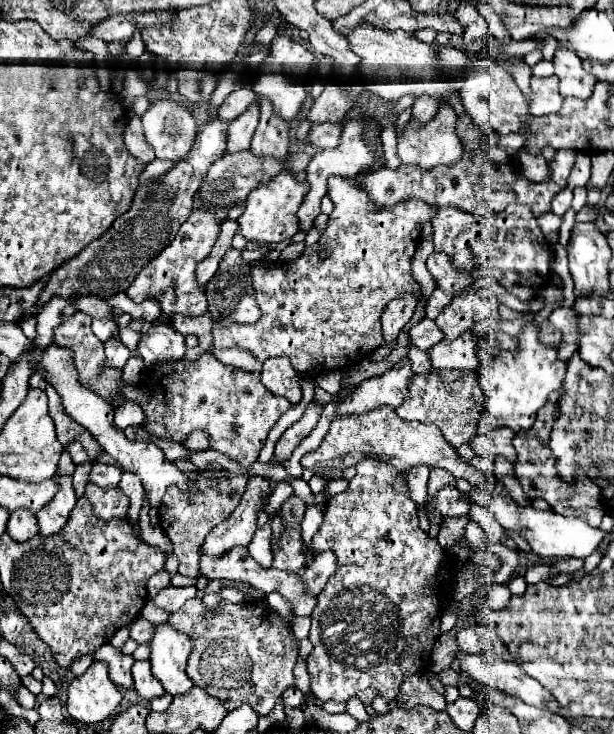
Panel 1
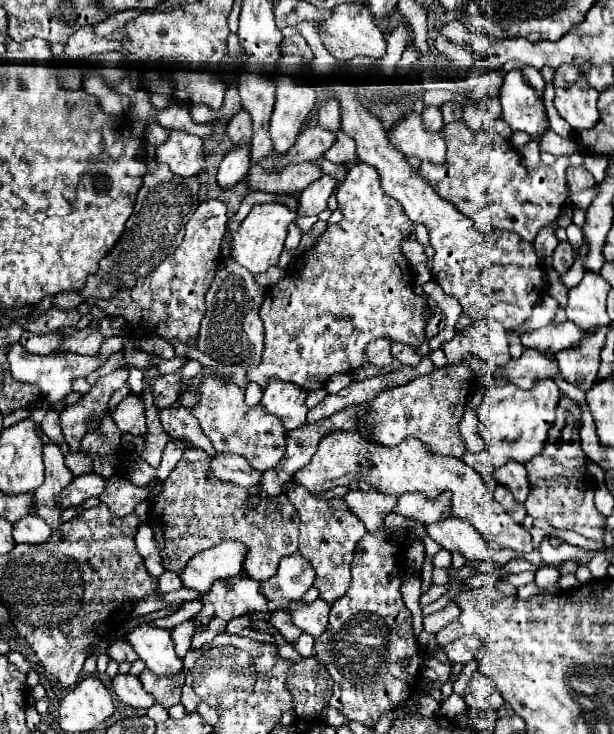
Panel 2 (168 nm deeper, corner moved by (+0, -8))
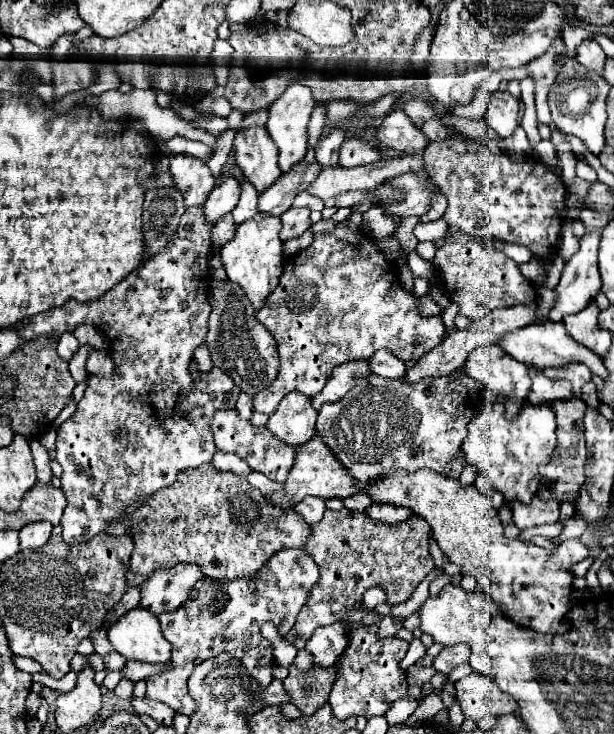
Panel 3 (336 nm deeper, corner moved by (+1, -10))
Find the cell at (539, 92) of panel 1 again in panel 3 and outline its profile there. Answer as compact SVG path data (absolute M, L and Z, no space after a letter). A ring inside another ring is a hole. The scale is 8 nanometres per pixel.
M493 92L487 110L487 124L499 136L513 136L515 128L519 126L519 98L511 96L509 92Z

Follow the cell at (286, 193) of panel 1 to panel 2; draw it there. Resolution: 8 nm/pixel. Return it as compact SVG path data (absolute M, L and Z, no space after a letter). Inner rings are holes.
M256 204L244 218L240 230L232 236L232 258L252 274L262 274L270 266L276 266L292 220L296 220L296 210L290 210L284 204Z

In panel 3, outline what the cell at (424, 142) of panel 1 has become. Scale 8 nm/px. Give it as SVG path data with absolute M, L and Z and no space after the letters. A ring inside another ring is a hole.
M391 110L385 116L383 124L377 130L377 140L381 148L403 156L423 154L429 144L427 136L411 122L403 110Z

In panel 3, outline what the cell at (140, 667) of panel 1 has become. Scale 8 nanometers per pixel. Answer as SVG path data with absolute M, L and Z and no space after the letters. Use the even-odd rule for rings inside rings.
M279 550L273 558L259 570L257 578L249 580L233 580L221 582L213 578L203 578L193 588L193 594L173 612L165 612L159 616L163 636L171 642L173 648L173 670L147 678L147 696L151 700L159 700L169 704L179 714L193 712L193 700L187 694L187 680L193 668L217 656L219 652L231 652L235 658L243 660L243 666L253 676L253 690L261 690L273 680L271 664L273 664L273 648L269 640L265 640L259 628L271 620L277 624L279 634L285 636L309 598L311 588L319 580L319 566L315 560L305 554L305 550Z

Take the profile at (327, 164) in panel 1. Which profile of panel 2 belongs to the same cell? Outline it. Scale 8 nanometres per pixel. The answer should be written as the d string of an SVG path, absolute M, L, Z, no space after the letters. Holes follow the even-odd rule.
M324 174L318 182L310 184L306 190L300 194L298 216L317 216L326 208L328 196L334 192L336 180L328 174Z

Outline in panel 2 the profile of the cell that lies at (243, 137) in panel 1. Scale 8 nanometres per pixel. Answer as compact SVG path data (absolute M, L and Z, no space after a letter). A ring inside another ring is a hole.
M236 146L232 152L228 152L222 158L220 170L218 170L218 186L222 190L230 190L234 188L238 182L242 182L248 174L250 168L250 148L246 146Z

